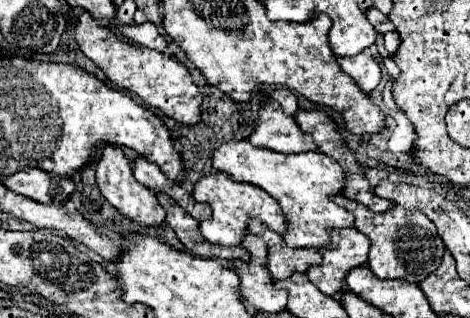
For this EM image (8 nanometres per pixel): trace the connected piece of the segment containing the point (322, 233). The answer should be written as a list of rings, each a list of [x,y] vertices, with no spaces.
[[[231,140],[213,152],[213,168],[233,176],[233,180],[249,182],[263,188],[283,210],[287,230],[283,240],[291,248],[323,248],[329,244],[329,228],[353,226],[353,214],[331,202],[331,194],[341,194],[343,170],[323,152],[281,154],[267,148],[255,148],[247,140]]]

